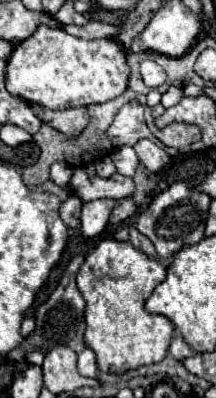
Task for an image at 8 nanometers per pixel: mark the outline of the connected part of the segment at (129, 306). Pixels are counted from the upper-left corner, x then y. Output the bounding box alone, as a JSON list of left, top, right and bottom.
[76,239,174,373]

